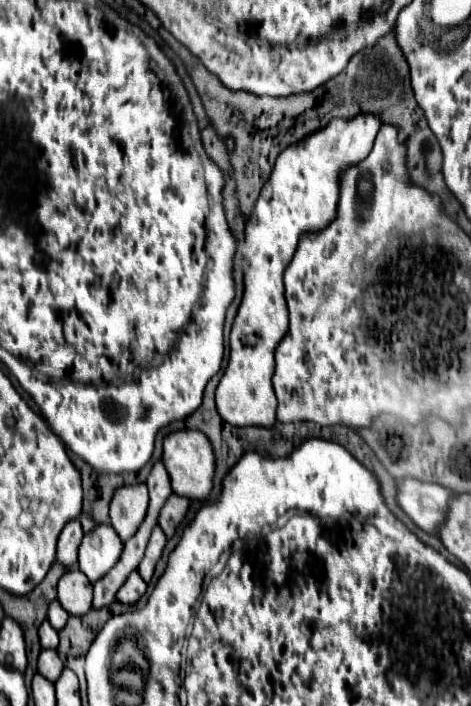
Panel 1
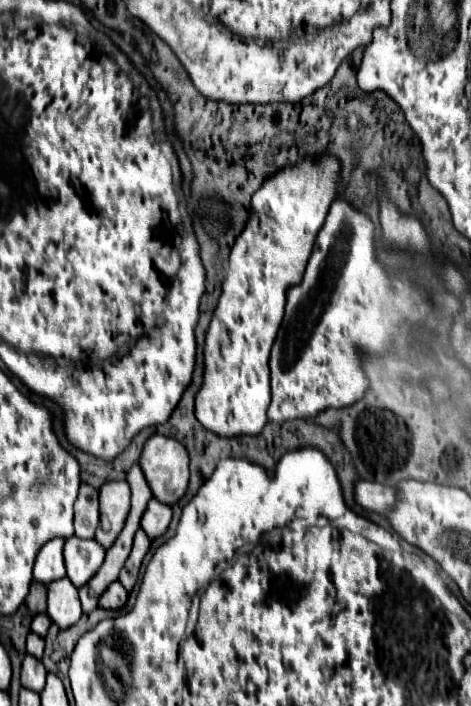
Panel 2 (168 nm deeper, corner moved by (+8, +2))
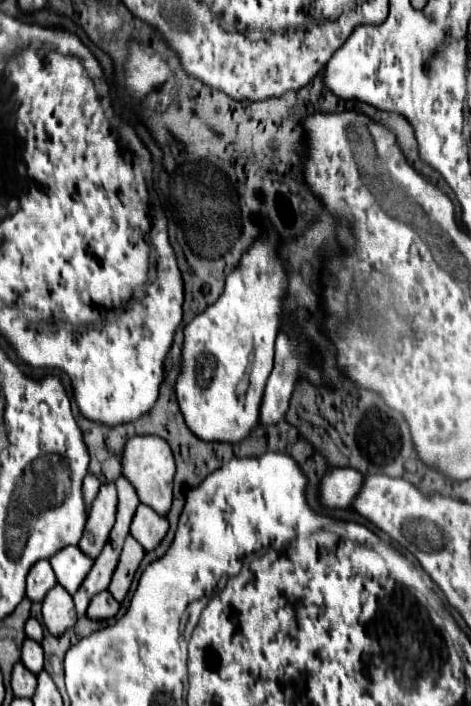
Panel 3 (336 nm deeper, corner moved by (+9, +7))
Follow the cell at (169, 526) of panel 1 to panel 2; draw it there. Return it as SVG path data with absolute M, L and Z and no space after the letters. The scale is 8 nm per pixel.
M150 500L146 506L146 512L142 514L140 526L148 534L148 538L154 540L168 530L170 520L172 520L172 508L166 504L160 504L156 500Z

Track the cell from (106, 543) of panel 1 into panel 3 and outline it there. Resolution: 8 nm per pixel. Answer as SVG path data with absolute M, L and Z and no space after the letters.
M77 545L63 547L49 561L57 575L57 583L63 585L71 595L81 587L83 579L93 567L93 559L85 555Z

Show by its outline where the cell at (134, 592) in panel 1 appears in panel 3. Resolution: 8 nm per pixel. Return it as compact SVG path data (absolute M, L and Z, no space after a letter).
M101 591L99 595L95 595L95 599L91 599L87 615L91 619L109 619L115 617L117 611L119 611L119 601L109 591Z

